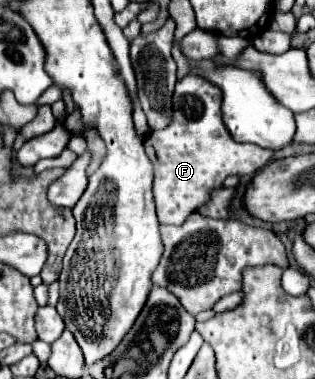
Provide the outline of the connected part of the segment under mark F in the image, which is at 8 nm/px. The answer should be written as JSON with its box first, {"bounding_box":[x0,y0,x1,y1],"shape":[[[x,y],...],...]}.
{"bounding_box":[143,74,275,226],"shape":[[[197,74],[183,76],[173,94],[173,118],[165,130],[151,132],[143,140],[145,152],[155,168],[153,194],[161,224],[181,226],[189,214],[211,200],[211,192],[223,188],[227,176],[251,176],[275,152],[255,144],[239,144],[227,132],[221,118],[221,92]]]}

